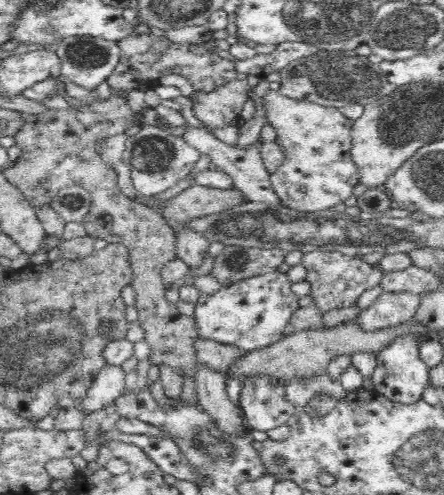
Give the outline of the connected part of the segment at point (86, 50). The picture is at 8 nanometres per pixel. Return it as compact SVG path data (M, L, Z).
M81 34L62 39L56 45L55 50L61 61L62 78L68 78L74 84L88 91L108 80L109 75L116 69L120 58L120 49L116 41Z

